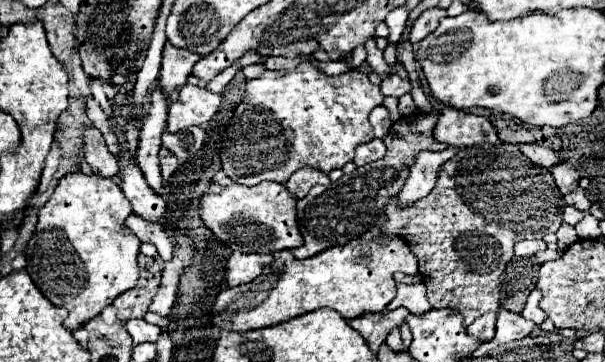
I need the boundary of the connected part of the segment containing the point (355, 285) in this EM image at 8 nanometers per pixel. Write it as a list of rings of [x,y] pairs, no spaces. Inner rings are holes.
[[[398,236],[370,242],[352,240],[352,244],[328,248],[308,260],[296,260],[290,250],[282,250],[272,266],[264,268],[262,276],[254,282],[226,288],[216,296],[210,324],[218,332],[248,332],[282,324],[318,308],[332,308],[346,320],[366,312],[382,312],[396,296],[394,272],[418,274],[416,256],[412,256],[408,244]]]

